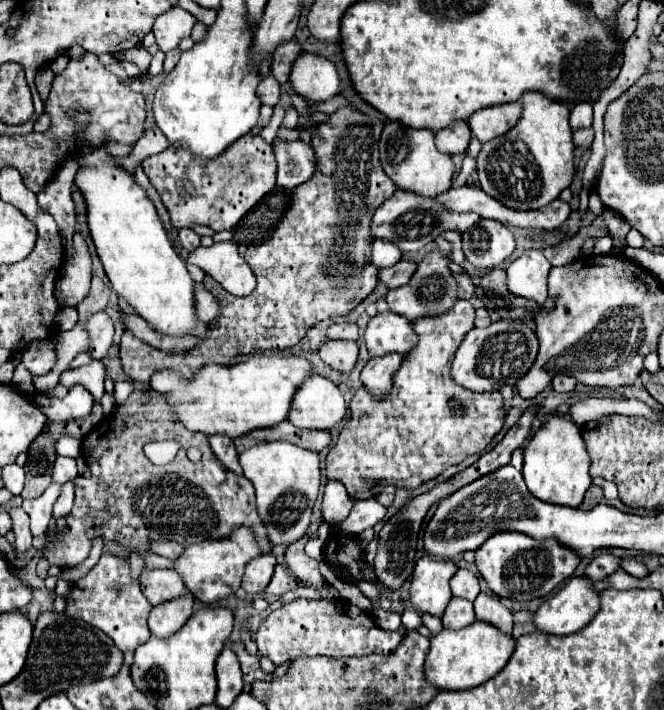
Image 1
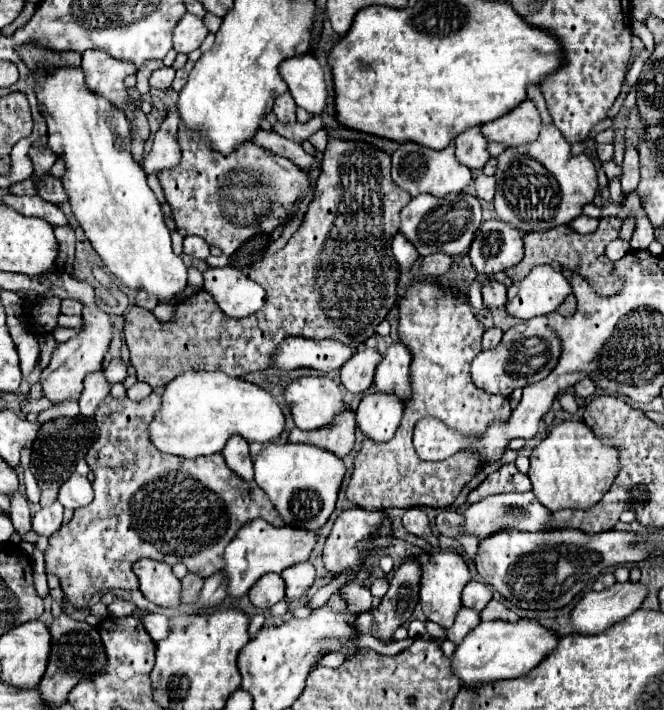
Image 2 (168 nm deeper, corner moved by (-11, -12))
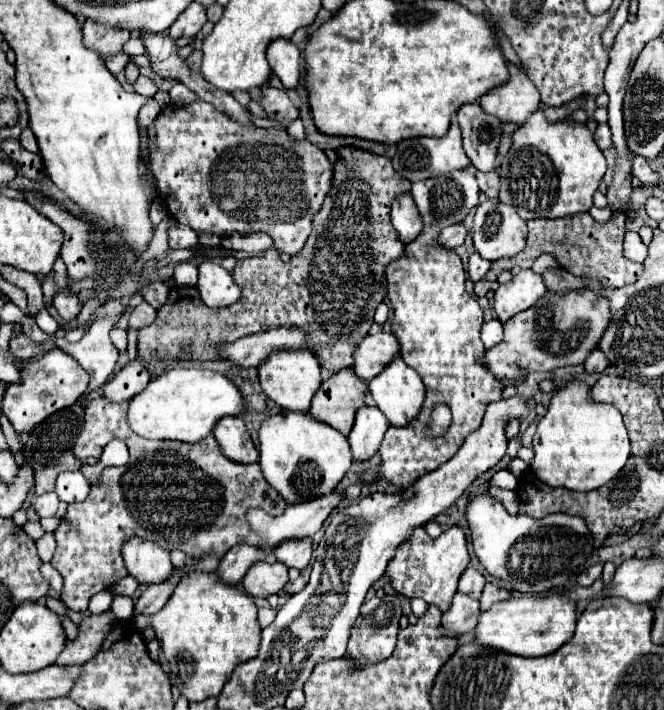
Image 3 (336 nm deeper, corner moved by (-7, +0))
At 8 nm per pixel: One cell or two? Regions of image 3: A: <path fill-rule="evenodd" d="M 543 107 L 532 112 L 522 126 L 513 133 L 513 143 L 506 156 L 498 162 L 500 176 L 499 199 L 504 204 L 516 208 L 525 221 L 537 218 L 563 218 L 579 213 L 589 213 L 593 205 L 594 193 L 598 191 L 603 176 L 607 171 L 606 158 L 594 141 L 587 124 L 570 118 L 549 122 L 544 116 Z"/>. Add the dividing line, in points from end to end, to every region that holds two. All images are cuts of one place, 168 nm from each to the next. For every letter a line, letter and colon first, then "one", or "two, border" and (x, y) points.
A: one

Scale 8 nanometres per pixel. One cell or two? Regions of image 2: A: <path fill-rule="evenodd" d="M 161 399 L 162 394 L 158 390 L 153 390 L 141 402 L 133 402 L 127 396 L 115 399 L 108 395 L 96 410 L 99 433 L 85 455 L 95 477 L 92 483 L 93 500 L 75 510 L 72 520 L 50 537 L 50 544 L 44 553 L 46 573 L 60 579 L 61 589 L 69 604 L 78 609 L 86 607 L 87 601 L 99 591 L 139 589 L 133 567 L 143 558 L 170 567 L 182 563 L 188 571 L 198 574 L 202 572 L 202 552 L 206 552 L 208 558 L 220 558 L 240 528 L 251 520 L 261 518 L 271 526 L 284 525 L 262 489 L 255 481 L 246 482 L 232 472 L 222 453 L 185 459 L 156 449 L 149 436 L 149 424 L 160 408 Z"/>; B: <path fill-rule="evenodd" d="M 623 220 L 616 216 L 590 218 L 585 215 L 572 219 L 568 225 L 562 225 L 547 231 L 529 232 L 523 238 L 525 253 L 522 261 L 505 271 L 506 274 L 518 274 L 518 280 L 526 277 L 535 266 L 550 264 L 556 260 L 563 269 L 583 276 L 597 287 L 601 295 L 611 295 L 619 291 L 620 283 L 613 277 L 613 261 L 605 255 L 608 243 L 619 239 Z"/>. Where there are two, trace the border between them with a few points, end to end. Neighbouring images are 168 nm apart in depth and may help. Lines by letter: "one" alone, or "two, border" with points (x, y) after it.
A: one
B: two, border (599, 219), (597, 228), (584, 234), (567, 225)

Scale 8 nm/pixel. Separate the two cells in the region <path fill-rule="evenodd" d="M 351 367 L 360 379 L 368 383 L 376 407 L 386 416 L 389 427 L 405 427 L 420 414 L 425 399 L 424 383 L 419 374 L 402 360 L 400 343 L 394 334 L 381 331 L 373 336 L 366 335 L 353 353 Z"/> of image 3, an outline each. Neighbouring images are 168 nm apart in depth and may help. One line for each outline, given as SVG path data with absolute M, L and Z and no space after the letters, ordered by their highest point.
M381 331L379 334L366 335L364 340L361 340L360 345L357 345L356 352L353 353L353 363L351 365L353 372L360 379L369 382L373 377L378 376L384 370L385 365L390 365L393 357L401 355L400 343L394 334Z
M401 355L393 357L390 365L385 365L382 373L373 377L367 383L376 407L386 416L389 427L405 427L405 425L411 424L420 414L425 399L424 383L422 383L419 374L406 365Z

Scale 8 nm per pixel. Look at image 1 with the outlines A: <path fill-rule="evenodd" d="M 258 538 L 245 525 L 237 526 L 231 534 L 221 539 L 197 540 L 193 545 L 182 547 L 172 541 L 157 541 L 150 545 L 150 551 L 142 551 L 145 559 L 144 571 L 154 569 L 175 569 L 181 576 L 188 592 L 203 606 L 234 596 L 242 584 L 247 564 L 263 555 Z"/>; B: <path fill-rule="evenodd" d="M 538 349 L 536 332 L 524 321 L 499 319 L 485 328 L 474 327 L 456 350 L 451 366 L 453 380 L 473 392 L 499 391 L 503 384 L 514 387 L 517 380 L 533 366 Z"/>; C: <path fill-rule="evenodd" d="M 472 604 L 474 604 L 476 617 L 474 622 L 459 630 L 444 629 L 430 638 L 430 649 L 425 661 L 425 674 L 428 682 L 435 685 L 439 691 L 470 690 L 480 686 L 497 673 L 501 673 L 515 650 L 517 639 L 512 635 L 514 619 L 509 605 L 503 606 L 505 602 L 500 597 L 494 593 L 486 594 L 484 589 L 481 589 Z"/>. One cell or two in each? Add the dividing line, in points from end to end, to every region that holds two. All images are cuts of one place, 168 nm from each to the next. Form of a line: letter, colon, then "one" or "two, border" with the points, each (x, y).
A: two, border (184, 547), (182, 553), (174, 559), (160, 555), (152, 550), (150, 551)
B: one
C: two, border (476, 619), (489, 621), (497, 628), (511, 634)

